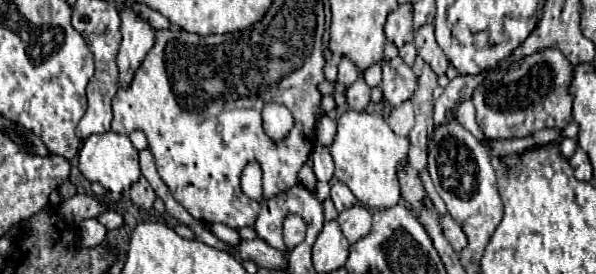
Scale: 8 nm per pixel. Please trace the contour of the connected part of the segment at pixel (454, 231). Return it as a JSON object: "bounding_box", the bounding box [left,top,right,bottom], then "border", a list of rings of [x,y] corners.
{"bounding_box":[442,215,468,253],"border":[[[444,215],[444,217],[442,217],[442,229],[444,229],[444,235],[448,237],[448,241],[450,241],[450,245],[454,247],[456,253],[460,253],[460,251],[466,249],[468,237],[464,235],[462,227],[460,227],[450,215]]]}

